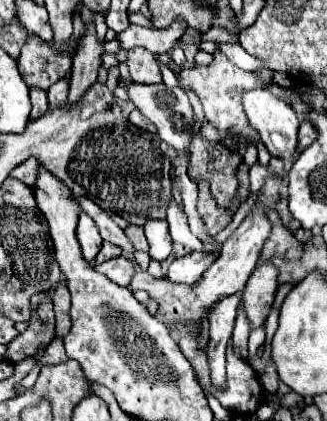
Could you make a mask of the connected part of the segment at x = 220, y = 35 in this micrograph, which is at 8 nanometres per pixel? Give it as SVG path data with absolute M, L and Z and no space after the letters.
M209 29L205 35L203 35L203 39L207 41L237 41L237 33L233 35L233 33L229 33L229 31L225 31L225 29Z

